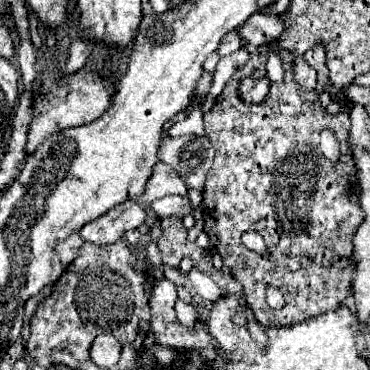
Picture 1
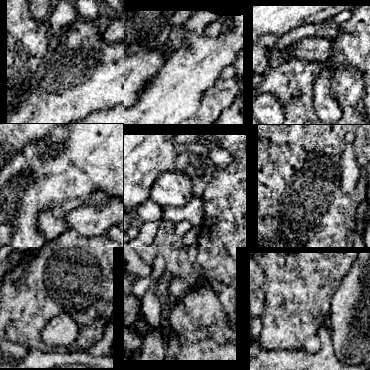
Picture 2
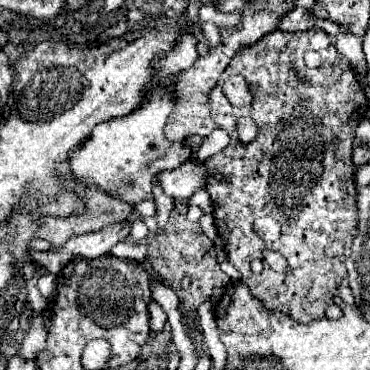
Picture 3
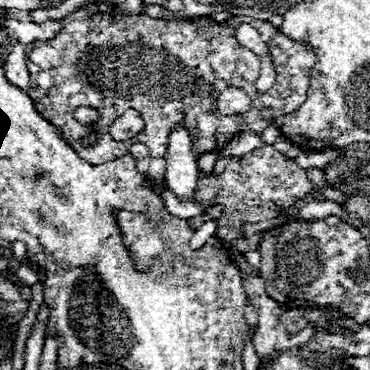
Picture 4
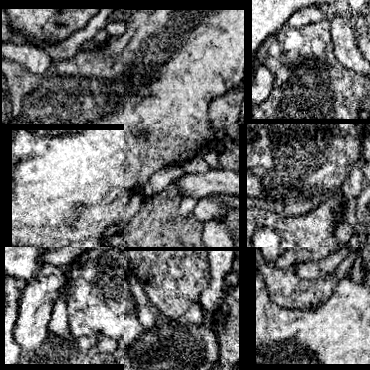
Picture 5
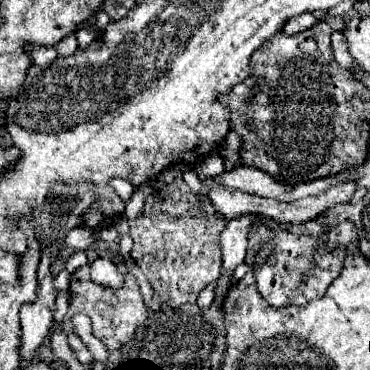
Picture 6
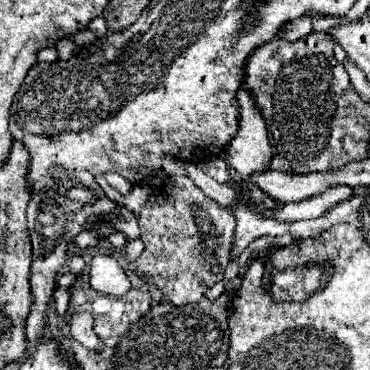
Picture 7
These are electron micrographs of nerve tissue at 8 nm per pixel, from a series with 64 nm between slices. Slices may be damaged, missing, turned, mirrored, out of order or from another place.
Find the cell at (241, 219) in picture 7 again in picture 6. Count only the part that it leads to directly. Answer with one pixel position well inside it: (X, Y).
(234, 240)

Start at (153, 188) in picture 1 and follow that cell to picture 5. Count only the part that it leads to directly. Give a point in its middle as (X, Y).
(212, 182)

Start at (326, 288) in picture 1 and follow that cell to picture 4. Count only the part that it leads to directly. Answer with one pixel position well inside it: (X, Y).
(171, 69)

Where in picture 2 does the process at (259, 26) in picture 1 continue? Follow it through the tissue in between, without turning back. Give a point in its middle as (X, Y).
(317, 49)

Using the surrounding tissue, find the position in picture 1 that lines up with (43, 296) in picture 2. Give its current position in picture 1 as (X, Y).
(78, 321)

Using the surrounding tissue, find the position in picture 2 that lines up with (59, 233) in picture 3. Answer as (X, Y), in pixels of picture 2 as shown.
(51, 208)

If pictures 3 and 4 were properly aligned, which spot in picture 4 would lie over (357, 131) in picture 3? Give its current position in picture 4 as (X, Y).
(126, 15)

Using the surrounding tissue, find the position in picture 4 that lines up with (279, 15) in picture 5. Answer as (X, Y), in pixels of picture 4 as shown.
(19, 100)

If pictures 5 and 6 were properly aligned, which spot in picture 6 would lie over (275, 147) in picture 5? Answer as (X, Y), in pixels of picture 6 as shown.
(276, 146)

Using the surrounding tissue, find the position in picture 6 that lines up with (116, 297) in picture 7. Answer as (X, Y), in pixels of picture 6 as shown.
(112, 297)

